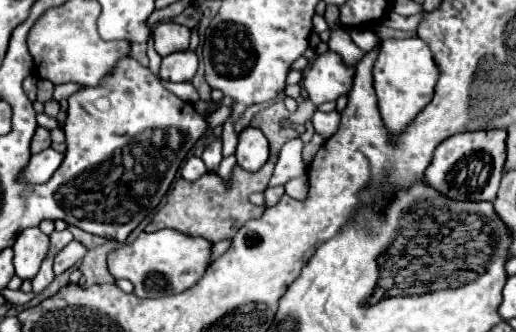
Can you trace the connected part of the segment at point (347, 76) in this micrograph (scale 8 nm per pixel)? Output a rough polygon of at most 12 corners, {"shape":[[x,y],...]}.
{"shape":[[327,50],[303,68],[319,106],[351,92],[355,68]]}

